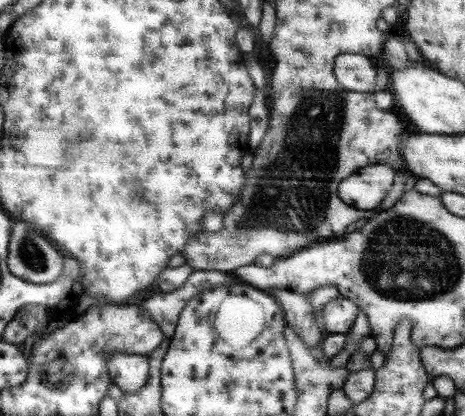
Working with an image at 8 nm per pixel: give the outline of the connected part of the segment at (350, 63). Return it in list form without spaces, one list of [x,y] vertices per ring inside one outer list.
[[[344,53],[337,56],[335,73],[338,82],[350,92],[378,92],[379,68],[369,56]]]

